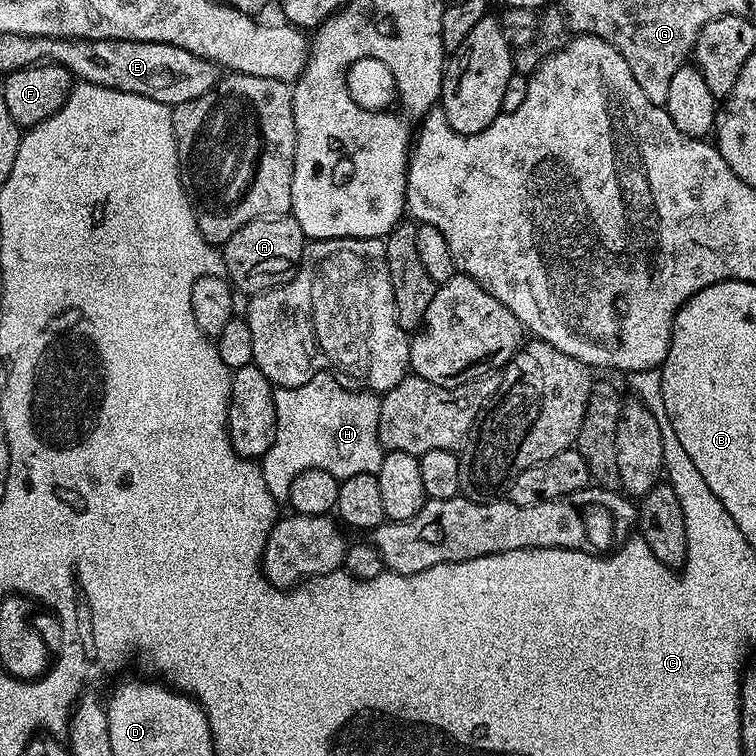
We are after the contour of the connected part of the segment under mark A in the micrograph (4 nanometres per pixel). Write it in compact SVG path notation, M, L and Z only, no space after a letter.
M291 214L250 222L242 226L242 230L238 230L222 246L227 279L237 293L248 292L249 297L257 296L259 292L274 288L277 284L285 284L290 276L284 271L287 268L295 269L299 265L305 243L302 226L298 226Z

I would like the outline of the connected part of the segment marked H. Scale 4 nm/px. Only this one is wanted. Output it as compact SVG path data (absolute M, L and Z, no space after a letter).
M317 372L310 382L302 382L297 388L276 388L276 437L274 446L263 456L260 469L266 478L266 490L277 502L287 501L290 482L302 470L326 470L341 481L354 478L354 474L374 476L382 466L386 450L378 438L380 396L343 386L348 387L335 375Z

